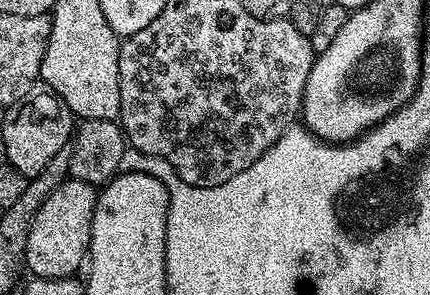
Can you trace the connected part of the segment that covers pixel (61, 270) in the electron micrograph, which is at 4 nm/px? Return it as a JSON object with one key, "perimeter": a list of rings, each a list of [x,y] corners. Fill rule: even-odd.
{"perimeter":[[[72,177],[65,179],[43,201],[39,213],[35,213],[35,221],[31,221],[31,233],[27,233],[27,253],[25,254],[25,266],[30,276],[39,279],[68,279],[78,274],[77,270],[82,270],[89,254],[89,238],[91,237],[91,221],[95,213],[97,204],[98,188],[87,181],[79,181]]]}

